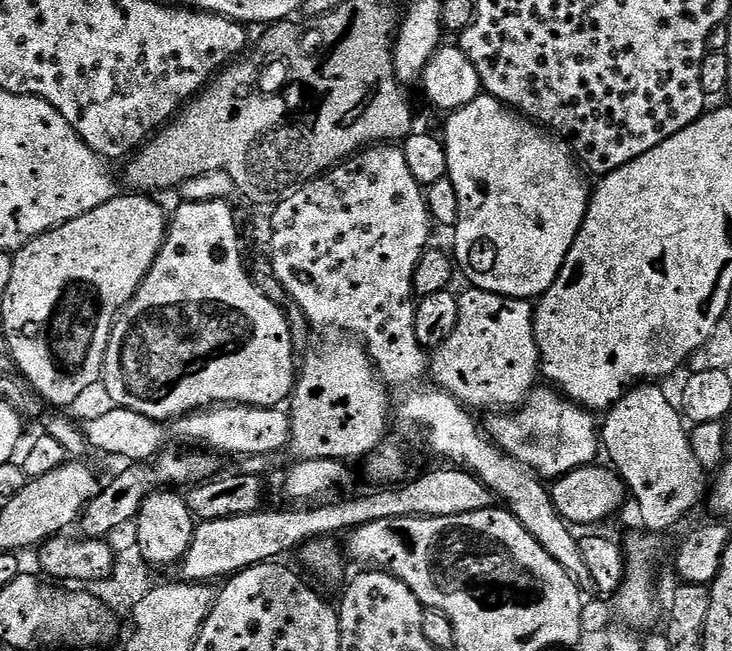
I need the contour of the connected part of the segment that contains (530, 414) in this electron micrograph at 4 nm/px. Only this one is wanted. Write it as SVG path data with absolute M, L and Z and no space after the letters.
M537 386L519 408L500 410L489 416L492 417L488 428L486 424L488 439L545 482L555 482L579 467L591 465L597 459L596 451L602 448L601 425L592 417L595 415L552 386Z

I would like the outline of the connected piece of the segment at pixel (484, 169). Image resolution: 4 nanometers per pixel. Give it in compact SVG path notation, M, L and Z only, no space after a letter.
M481 94L478 99L470 102L465 108L459 108L457 112L451 113L447 120L448 125L444 128L444 134L442 133L442 141L445 150L448 152L447 179L451 180L454 190L458 194L458 206L460 207L460 217L456 219L454 225L454 231L456 231L454 260L459 271L462 276L464 272L465 278L469 280L467 283L471 287L481 288L487 292L502 294L519 300L532 300L543 296L544 292L550 290L550 286L558 278L558 274L566 262L566 254L571 250L574 238L580 233L580 227L588 209L590 188L584 185L584 180L580 177L582 168L577 157L559 136L529 120L527 116L517 112L515 108L509 108L508 105L487 94Z

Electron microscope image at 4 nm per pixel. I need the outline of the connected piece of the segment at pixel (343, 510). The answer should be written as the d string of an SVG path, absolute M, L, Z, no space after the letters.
M442 466L440 470L432 470L416 480L407 481L404 485L391 488L382 488L376 490L374 494L368 494L352 500L344 500L336 504L323 504L317 506L290 506L285 512L268 512L261 510L251 512L245 516L235 516L234 518L222 518L218 520L203 521L193 531L192 545L188 547L188 553L184 555L178 571L181 572L183 579L188 582L217 582L225 578L231 578L237 572L246 570L255 564L266 564L279 561L280 556L287 552L294 553L304 547L309 540L315 540L322 537L331 537L345 532L360 528L362 525L368 525L370 522L382 520L395 520L398 517L406 516L424 516L424 517L454 517L458 514L473 513L477 510L493 507L496 502L496 495L489 488L481 483L479 479L471 472L464 469L458 469L454 466Z

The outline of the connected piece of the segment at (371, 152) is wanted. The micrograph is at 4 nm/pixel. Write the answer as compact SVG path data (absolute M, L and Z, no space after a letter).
M369 146L348 157L343 164L337 164L335 168L303 184L289 196L285 196L279 204L271 209L272 221L272 276L288 291L288 296L304 311L304 316L316 328L341 328L344 332L357 332L359 339L368 350L368 356L376 365L376 371L383 377L385 384L396 388L412 388L423 376L430 372L430 356L425 349L420 347L420 339L414 326L418 297L414 290L414 270L418 270L418 264L424 257L424 253L430 247L428 239L432 236L434 221L428 212L426 192L407 165L406 154L400 146Z

